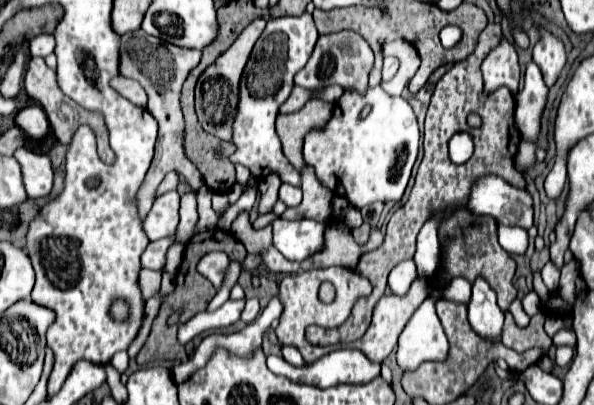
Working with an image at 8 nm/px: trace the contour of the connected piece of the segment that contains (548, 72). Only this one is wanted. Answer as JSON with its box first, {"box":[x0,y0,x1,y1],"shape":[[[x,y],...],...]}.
{"box":[535,28,567,86],"shape":[[[537,28],[537,32],[541,34],[539,42],[535,44],[535,62],[543,72],[543,80],[547,86],[553,86],[559,72],[563,70],[565,62],[567,62],[567,54],[565,54],[565,46],[563,42],[553,36],[549,30],[545,28]]]}

